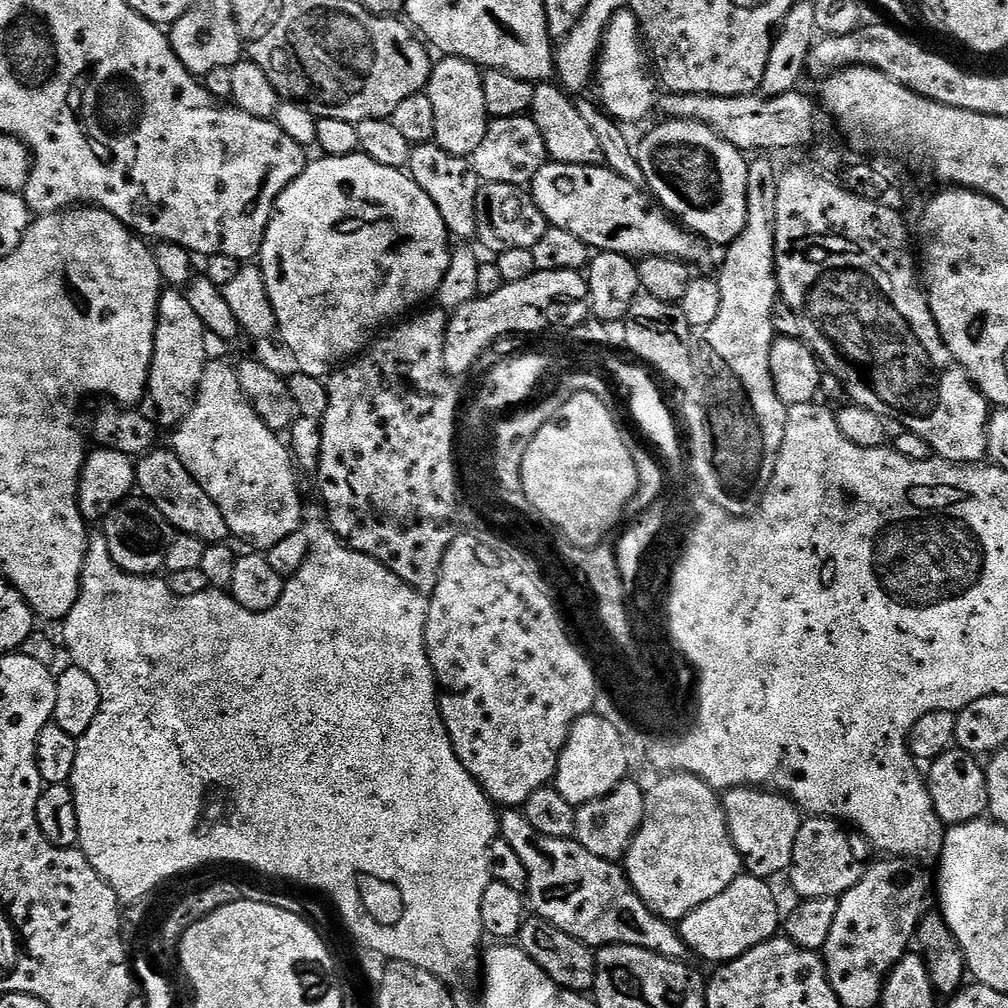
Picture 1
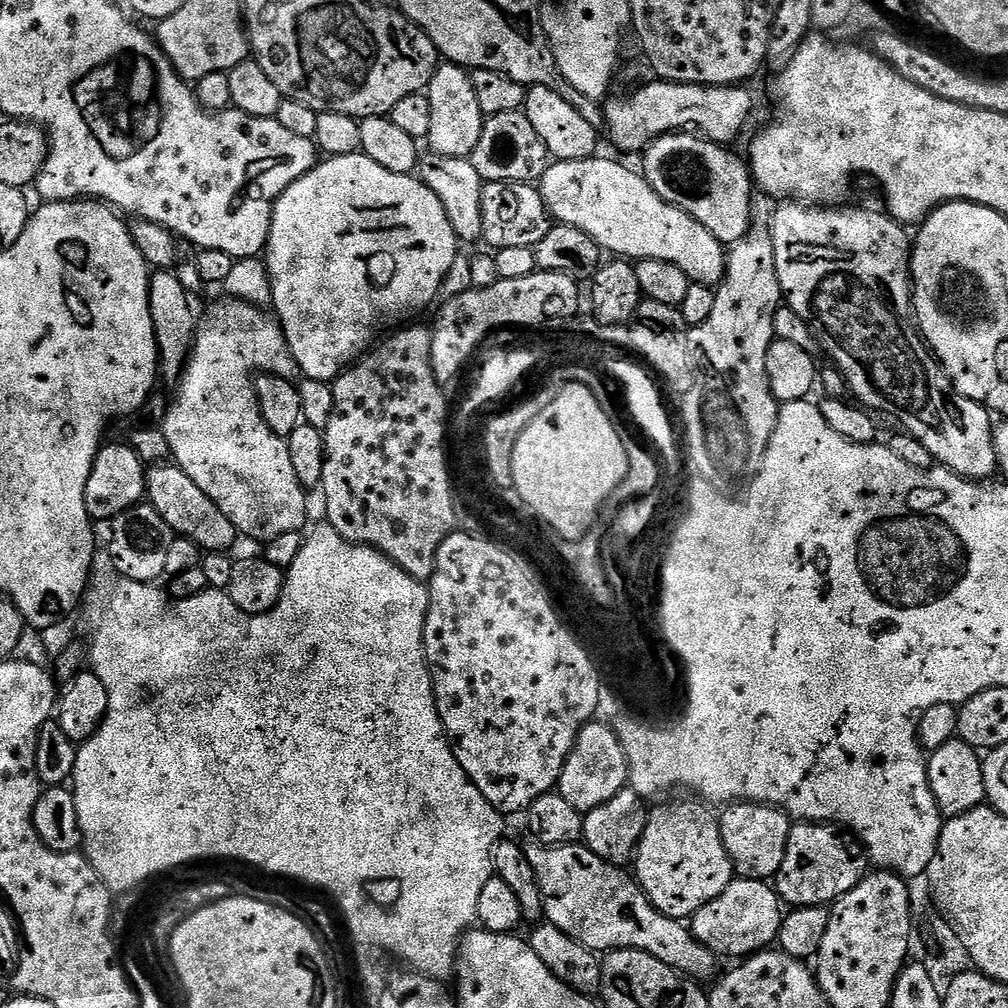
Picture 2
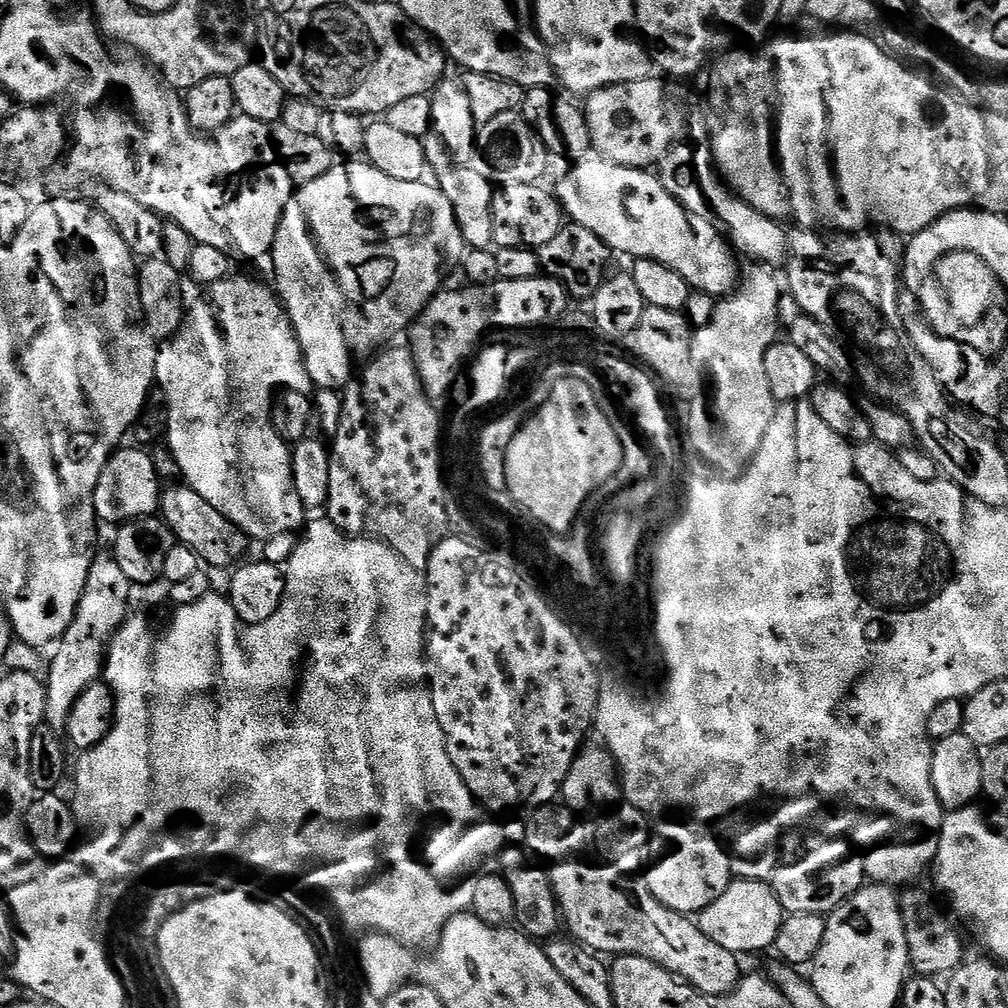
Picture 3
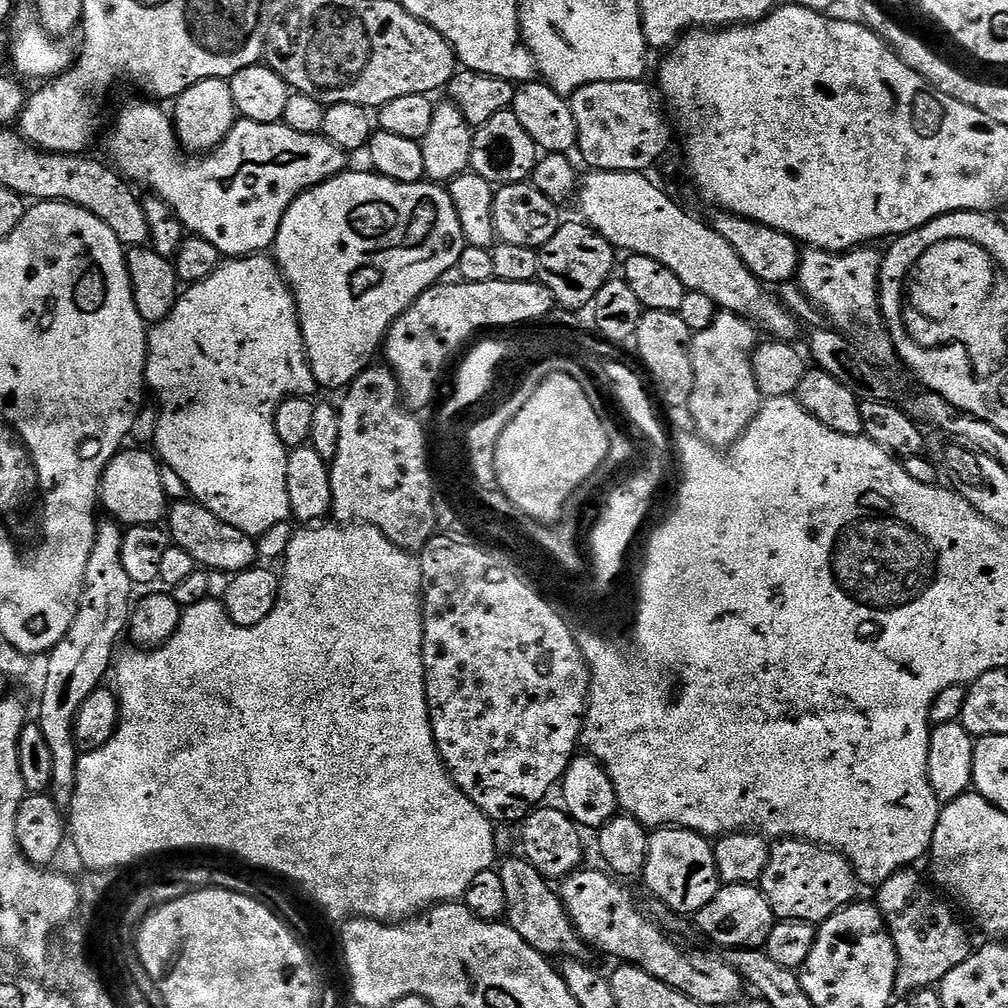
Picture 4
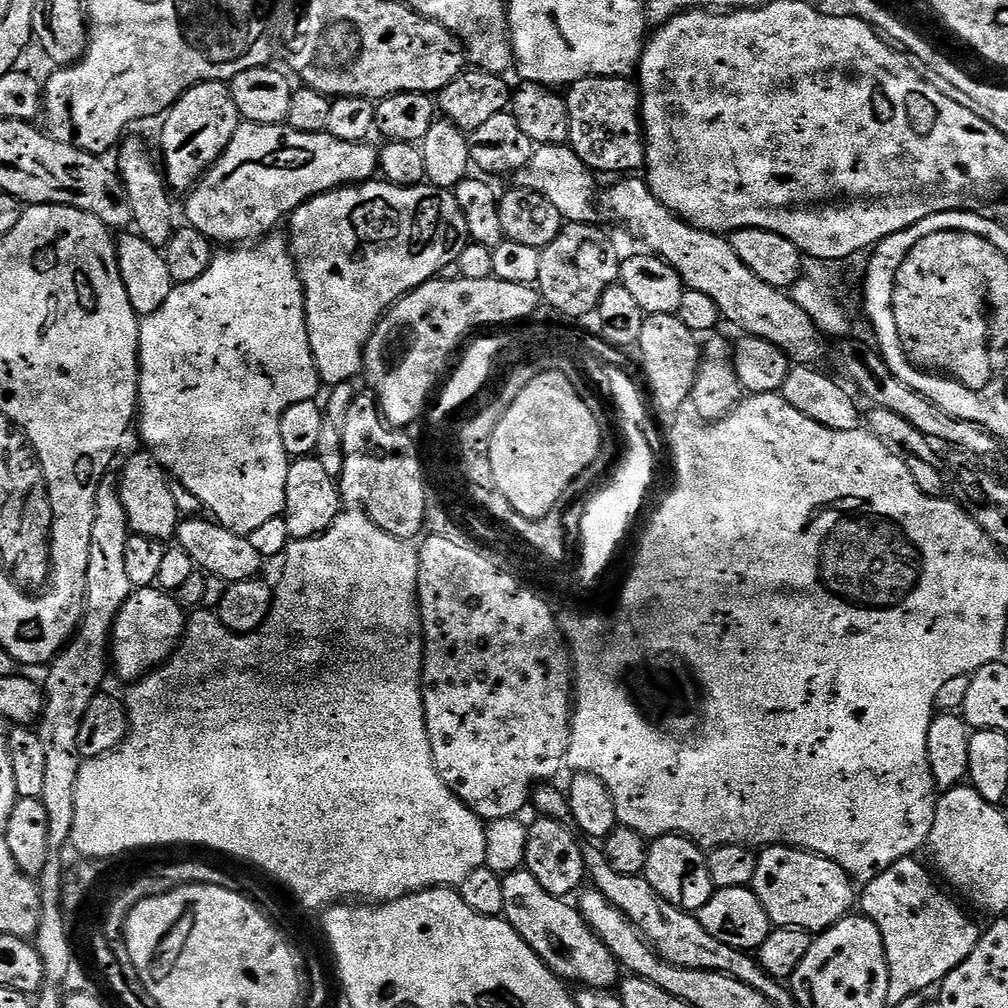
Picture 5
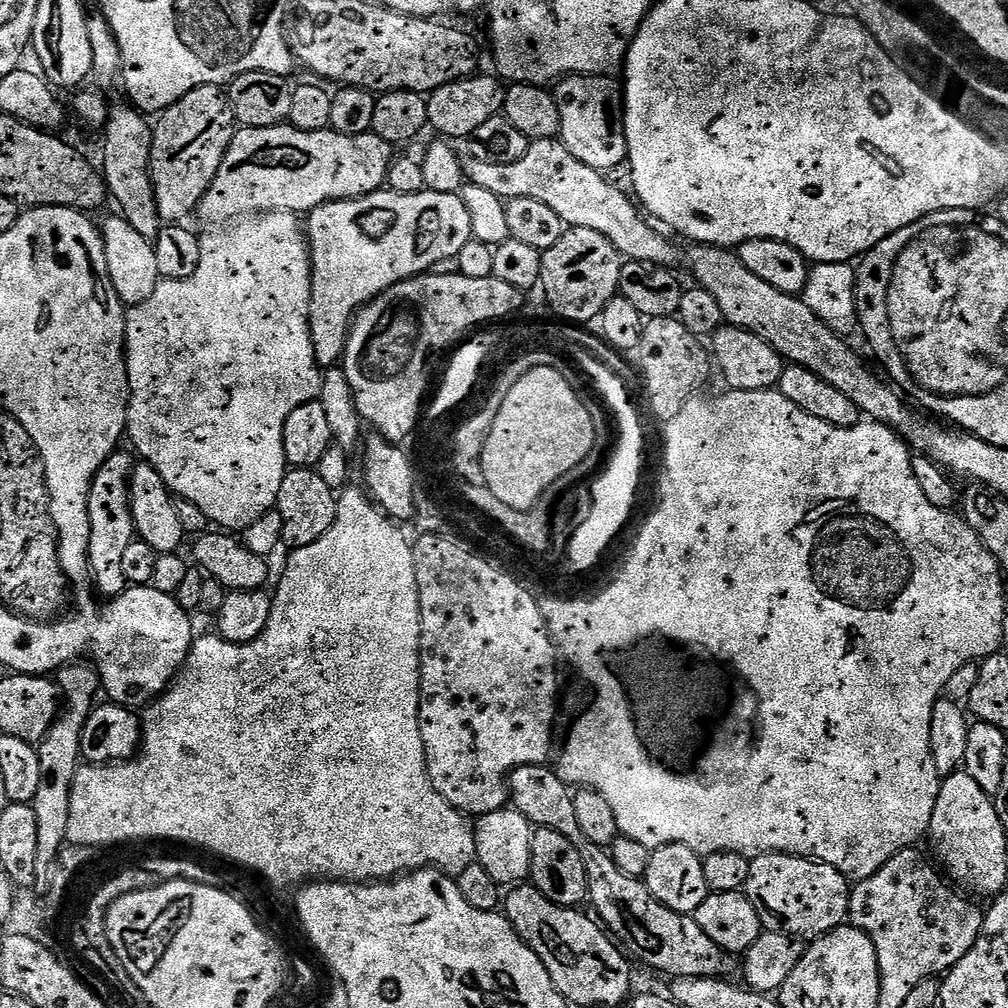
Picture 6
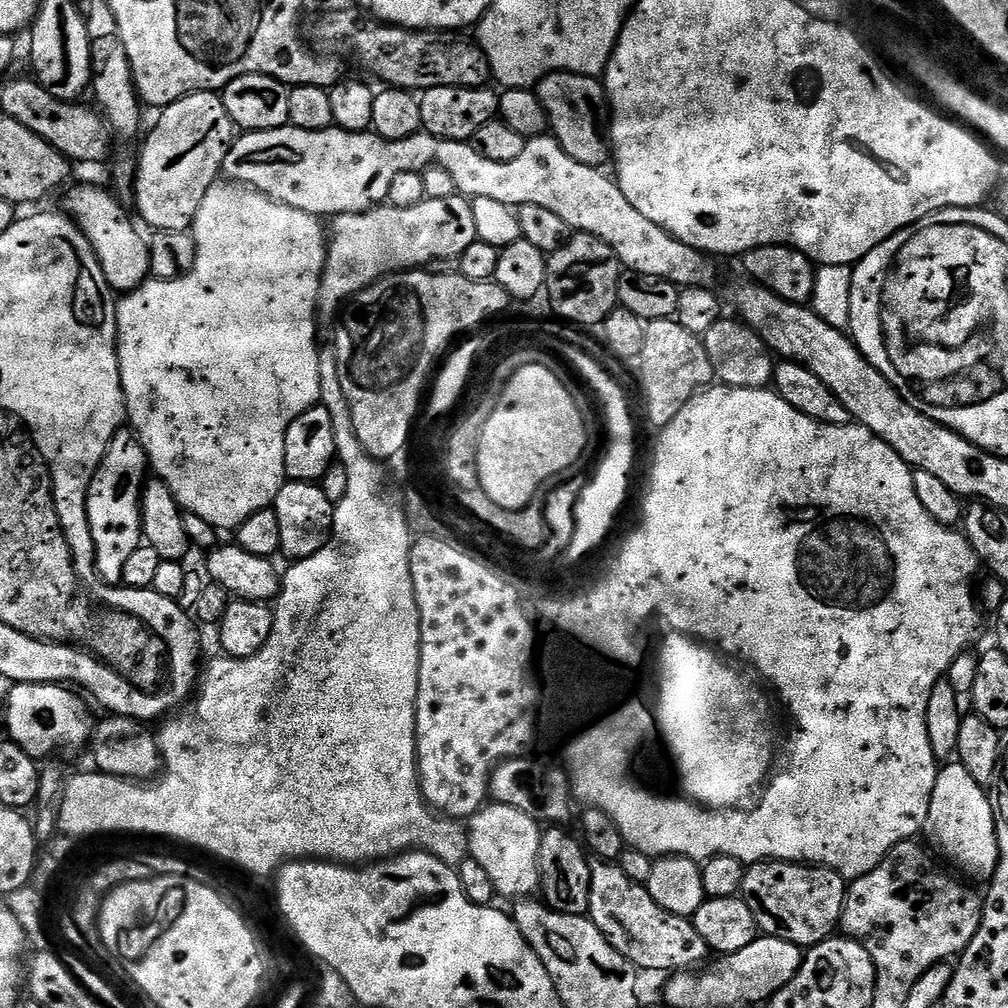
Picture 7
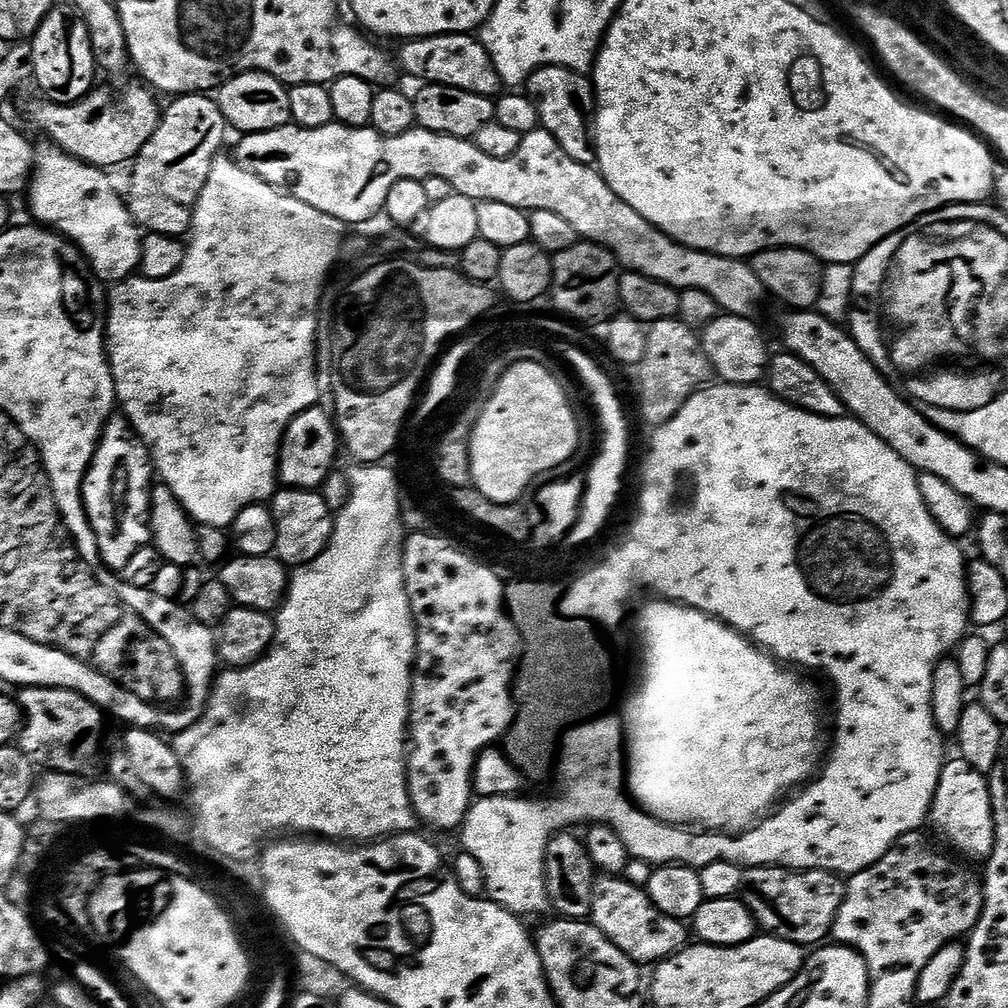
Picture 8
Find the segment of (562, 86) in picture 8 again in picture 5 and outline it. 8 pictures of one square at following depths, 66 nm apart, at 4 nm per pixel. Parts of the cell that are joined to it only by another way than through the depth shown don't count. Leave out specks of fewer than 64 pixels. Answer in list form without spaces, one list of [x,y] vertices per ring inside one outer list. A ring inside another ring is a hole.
[[[591,76],[590,78],[582,78],[578,82],[567,85],[564,101],[568,107],[568,113],[570,114],[570,134],[568,135],[568,144],[574,150],[574,154],[578,154],[580,161],[586,165],[589,170],[596,174],[599,174],[599,172],[624,172],[620,174],[628,174],[631,173],[628,172],[631,168],[643,169],[645,167],[644,137],[642,135],[642,125],[640,123],[640,90],[631,79],[623,76]]]

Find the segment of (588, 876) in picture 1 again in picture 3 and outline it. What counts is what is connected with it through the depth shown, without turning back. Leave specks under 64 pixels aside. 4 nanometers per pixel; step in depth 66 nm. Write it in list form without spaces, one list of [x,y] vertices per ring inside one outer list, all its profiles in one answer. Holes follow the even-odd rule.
[[[573,858],[553,863],[552,872],[547,873],[563,927],[566,932],[568,928],[567,935],[576,943],[584,945],[593,954],[603,954],[608,958],[618,956],[642,958],[646,962],[658,965],[671,976],[689,984],[695,992],[701,992],[709,998],[725,996],[740,981],[742,969],[736,961],[739,960],[737,953],[718,946],[718,942],[710,942],[710,938],[702,934],[699,923],[695,919],[662,906],[643,886],[637,887],[638,889],[632,888],[633,881],[629,877],[615,872],[603,863],[583,864],[582,861],[583,859]]]

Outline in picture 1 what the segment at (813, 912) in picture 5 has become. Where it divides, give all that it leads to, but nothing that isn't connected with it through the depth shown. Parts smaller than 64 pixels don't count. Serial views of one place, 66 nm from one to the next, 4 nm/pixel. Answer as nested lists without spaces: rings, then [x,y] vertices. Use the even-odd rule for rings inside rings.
[[[808,816],[801,823],[798,838],[794,838],[792,861],[786,873],[786,879],[792,883],[797,897],[805,900],[827,896],[839,898],[860,881],[866,864],[865,861],[860,861],[851,834],[853,835],[847,823],[830,816]]]

